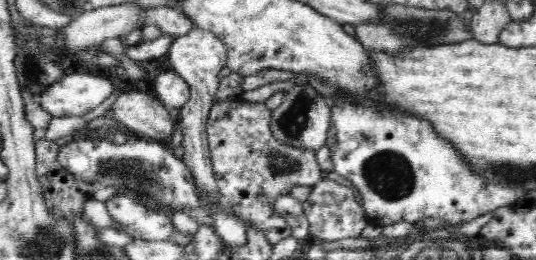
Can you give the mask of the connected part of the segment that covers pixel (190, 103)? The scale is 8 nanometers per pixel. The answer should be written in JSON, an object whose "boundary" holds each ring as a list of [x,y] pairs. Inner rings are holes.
{"boundary":[[[195,28],[193,31],[185,33],[174,39],[170,45],[169,61],[175,70],[185,81],[188,88],[188,98],[185,100],[179,113],[179,128],[182,129],[182,161],[191,169],[198,183],[198,191],[204,191],[204,200],[210,209],[214,209],[214,219],[216,219],[216,235],[225,240],[227,244],[243,244],[247,228],[243,226],[243,221],[237,214],[230,210],[230,206],[225,202],[218,184],[216,176],[213,174],[211,151],[208,147],[208,135],[206,134],[206,123],[210,114],[211,106],[214,104],[215,93],[219,89],[219,71],[227,67],[227,47],[219,36],[210,31]]]}

